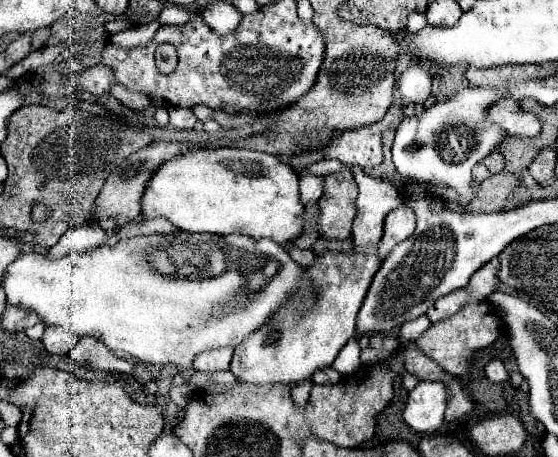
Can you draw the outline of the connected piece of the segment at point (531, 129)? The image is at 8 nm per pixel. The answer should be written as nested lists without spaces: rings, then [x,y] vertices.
[[[499,99],[487,109],[487,121],[497,123],[503,131],[515,137],[535,137],[541,123],[535,115],[525,113],[515,99]]]

